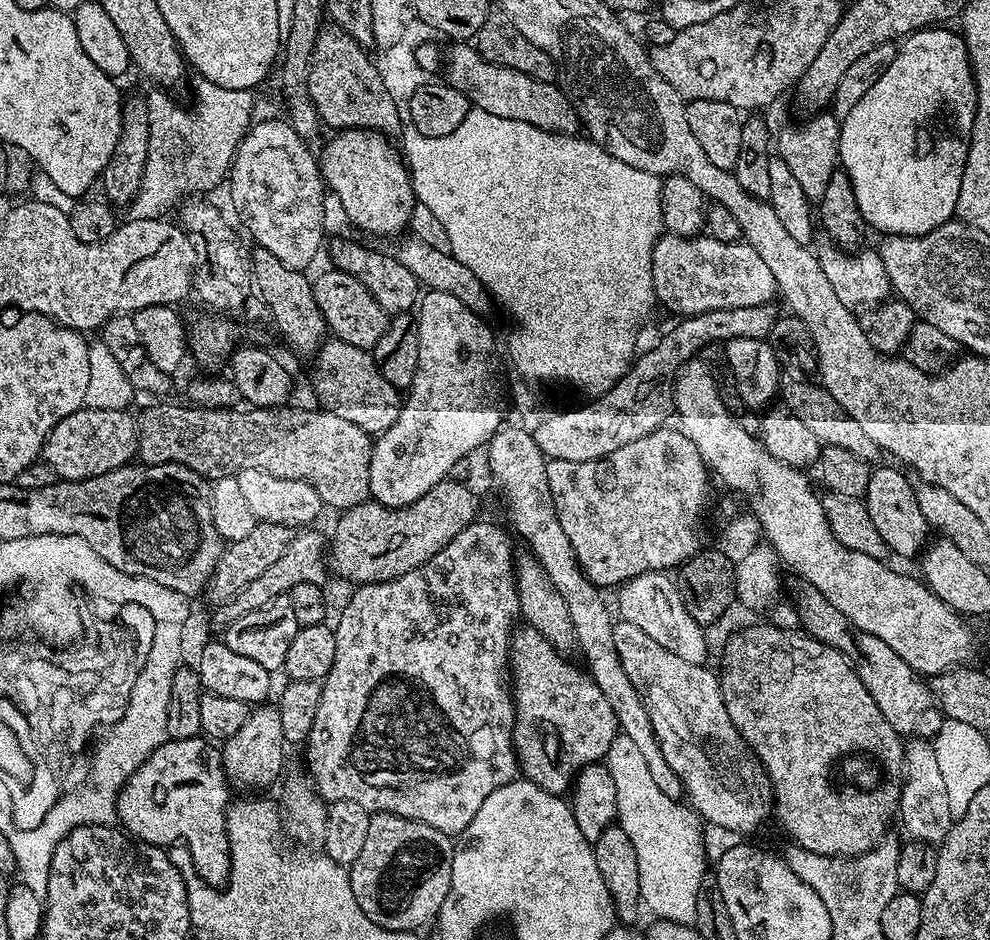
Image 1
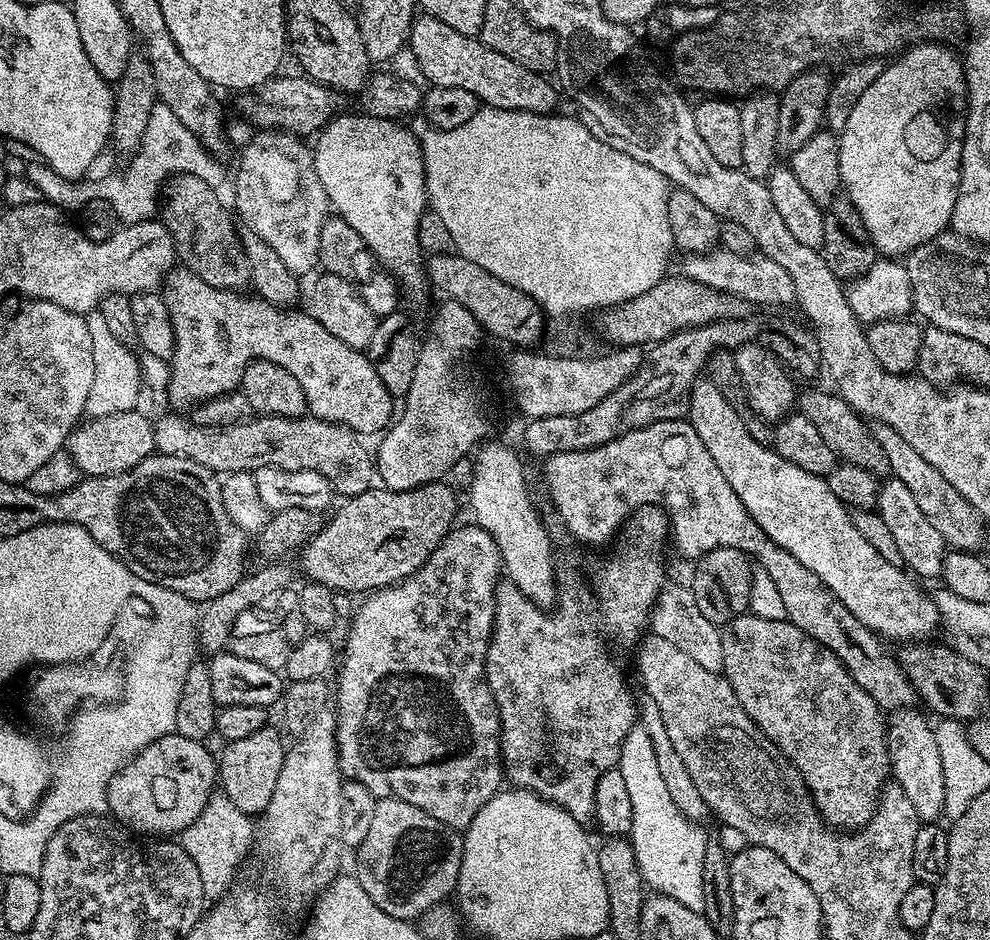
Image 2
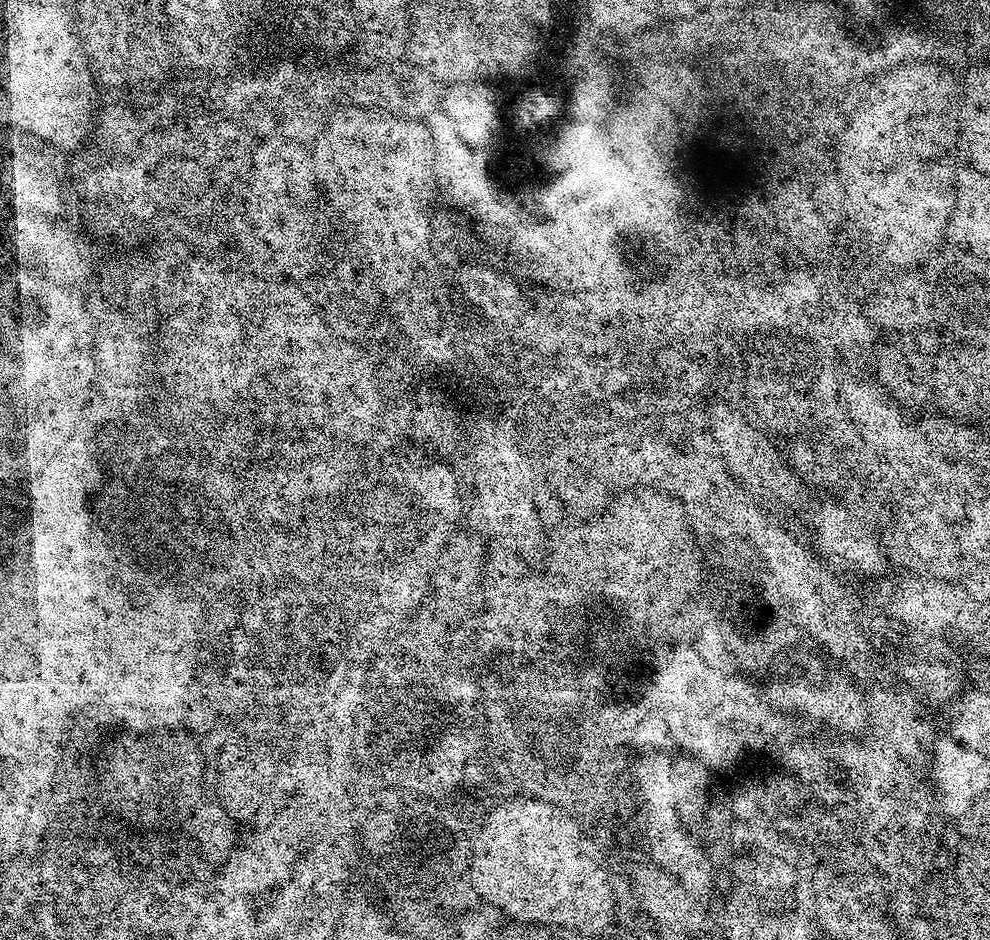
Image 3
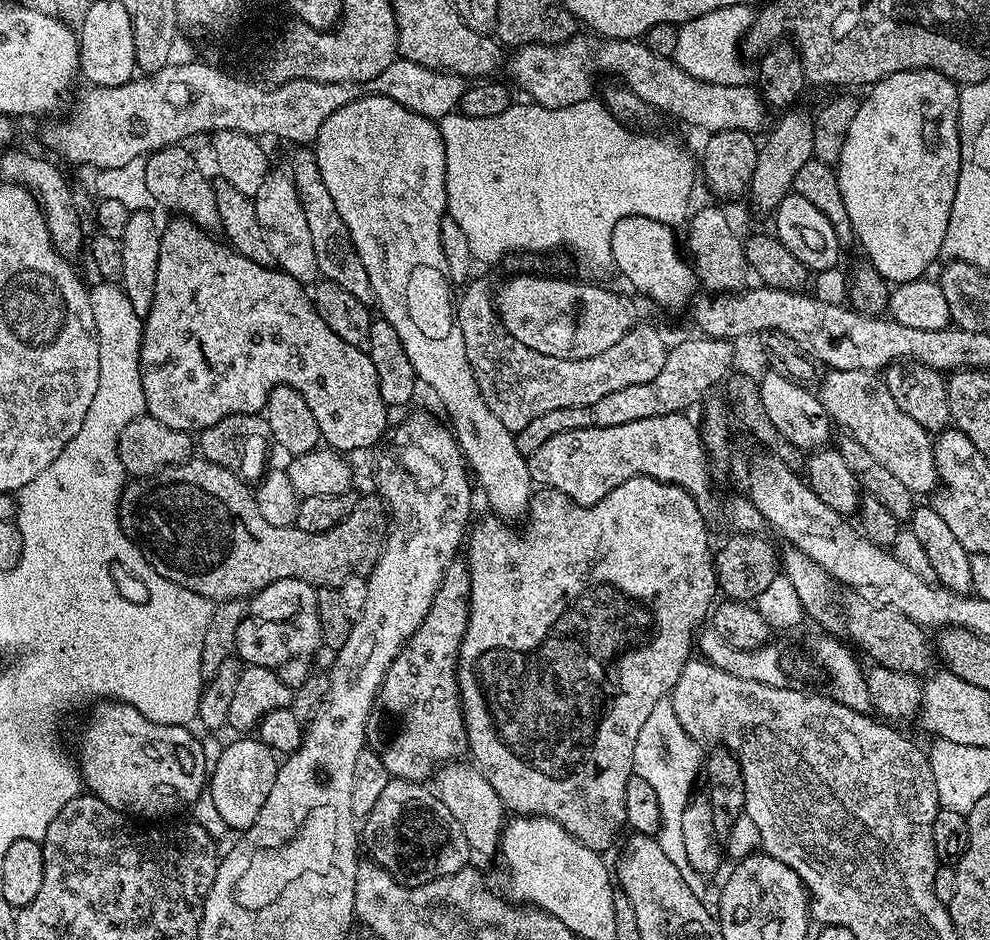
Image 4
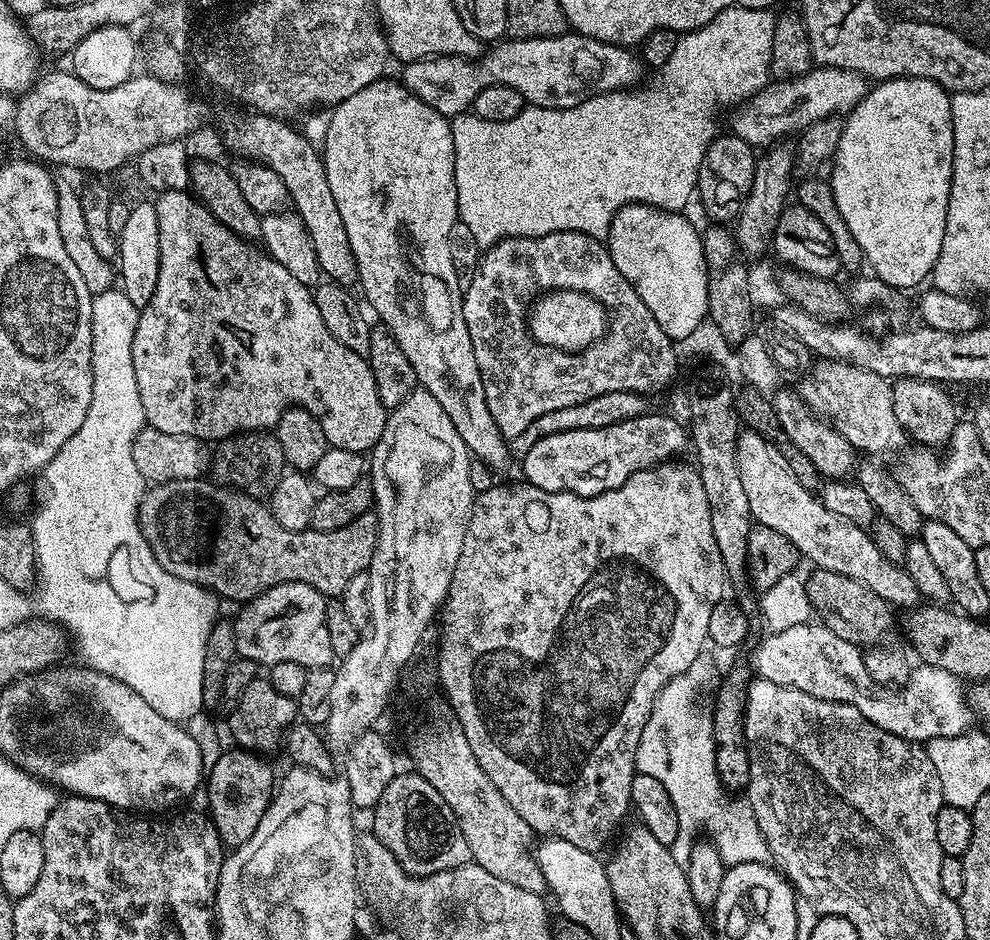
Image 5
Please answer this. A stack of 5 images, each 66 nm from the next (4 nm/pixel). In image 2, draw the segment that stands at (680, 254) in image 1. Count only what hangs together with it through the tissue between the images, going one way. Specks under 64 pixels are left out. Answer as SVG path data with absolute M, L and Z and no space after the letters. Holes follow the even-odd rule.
M713 250L703 254L688 254L683 259L684 268L682 268L682 272L689 280L747 300L749 305L793 305L796 301L796 291L790 274L786 270L782 270L782 266L778 266L778 262L768 260L765 256L759 254L739 256L733 252Z

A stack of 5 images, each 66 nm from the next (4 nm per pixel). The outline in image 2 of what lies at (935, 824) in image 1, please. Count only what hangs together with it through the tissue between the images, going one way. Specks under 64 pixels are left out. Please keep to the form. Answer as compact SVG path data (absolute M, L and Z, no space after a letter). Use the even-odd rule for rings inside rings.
M915 707L896 710L887 717L888 757L892 762L890 772L906 798L910 798L917 818L921 822L936 822L944 816L946 798L946 781L942 779L942 757L938 750L933 721L928 721L929 717L923 711L916 711Z

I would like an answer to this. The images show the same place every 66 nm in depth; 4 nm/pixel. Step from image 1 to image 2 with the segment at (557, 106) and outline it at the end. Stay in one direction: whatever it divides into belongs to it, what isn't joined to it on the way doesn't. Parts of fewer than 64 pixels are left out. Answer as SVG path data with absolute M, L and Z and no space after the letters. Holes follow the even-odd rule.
M423 14L417 15L412 21L412 35L410 37L410 49L416 55L417 62L421 68L423 79L429 80L429 85L437 88L457 88L458 90L470 90L470 94L474 94L480 99L481 105L489 108L497 108L498 110L522 110L523 112L538 112L541 114L552 114L557 111L556 108L556 92L558 96L558 88L555 83L548 81L547 75L535 72L534 70L526 70L526 66L518 66L518 62L514 62L514 58L506 58L506 54L498 54L498 50L490 50L477 37L460 34L458 30L448 26L446 22L442 22L433 16L425 16Z

